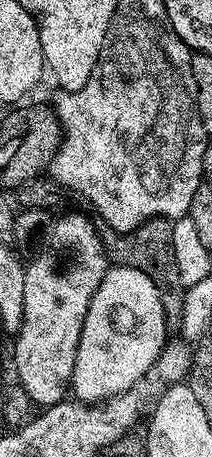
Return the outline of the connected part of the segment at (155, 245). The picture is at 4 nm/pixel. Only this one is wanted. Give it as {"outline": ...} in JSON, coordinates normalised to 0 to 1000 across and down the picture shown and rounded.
{"outline":[[[708,479],[632,505],[519,505],[481,514],[481,536],[500,543],[500,565],[533,582],[660,589],[717,606],[745,626],[755,659],[774,667],[788,718],[821,720],[858,705],[868,650],[877,639],[830,589],[830,554],[811,545],[816,486],[797,479]]]}

